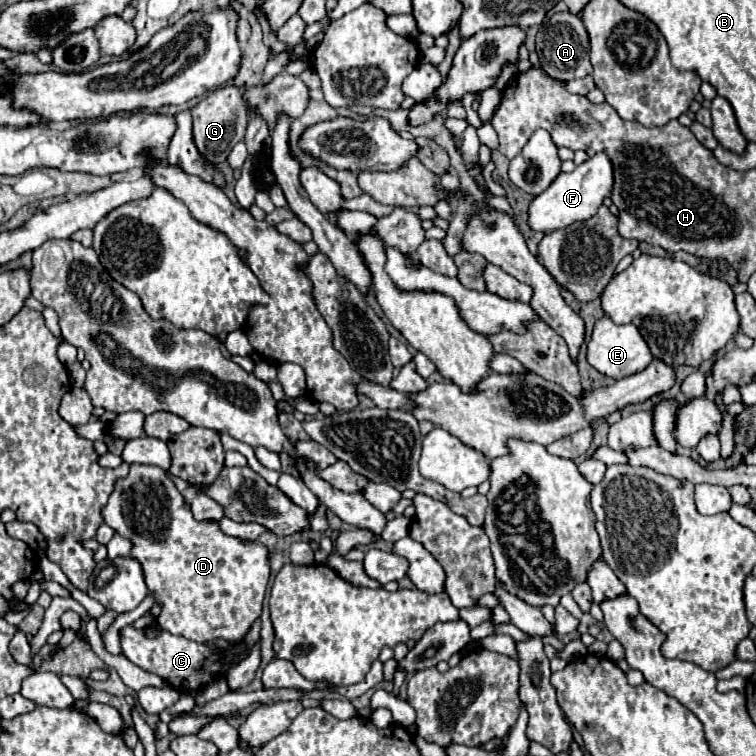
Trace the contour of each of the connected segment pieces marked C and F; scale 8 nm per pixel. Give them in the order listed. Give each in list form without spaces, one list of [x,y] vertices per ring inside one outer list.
[[[125,626],[121,632],[123,632],[123,636],[121,636],[123,654],[139,668],[161,676],[165,682],[169,682],[179,692],[201,690],[207,684],[211,684],[217,676],[221,676],[223,668],[217,664],[217,658],[223,652],[233,648],[233,644],[223,642],[223,640],[213,646],[205,646],[205,644],[197,644],[193,640],[187,640],[183,636],[173,636],[169,632],[159,632],[157,638],[147,638],[145,630],[135,630],[131,626]]]
[[[599,152],[593,158],[589,158],[587,162],[583,162],[581,166],[577,166],[573,172],[569,174],[561,172],[545,192],[541,192],[539,196],[531,200],[529,218],[527,218],[529,228],[549,234],[553,230],[567,228],[573,222],[583,222],[591,218],[597,212],[597,208],[601,206],[603,198],[611,196],[611,186],[613,186],[611,162],[607,154]]]

